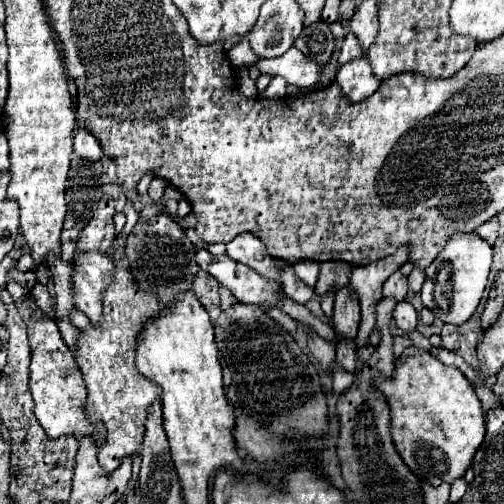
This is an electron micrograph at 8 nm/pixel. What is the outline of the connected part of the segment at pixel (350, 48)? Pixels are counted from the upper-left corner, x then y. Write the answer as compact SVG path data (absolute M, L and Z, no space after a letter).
M348 32L346 38L344 38L344 44L342 44L342 50L340 50L340 54L338 54L336 64L338 64L338 66L344 66L344 64L348 64L348 62L352 62L352 60L356 60L356 58L360 58L360 56L362 56L362 50L360 50L358 40L354 38L352 32Z

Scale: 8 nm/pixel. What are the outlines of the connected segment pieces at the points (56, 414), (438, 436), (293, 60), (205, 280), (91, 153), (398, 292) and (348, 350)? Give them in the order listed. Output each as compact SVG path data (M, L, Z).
M8 282L8 292L12 294L20 314L26 320L28 326L28 342L32 350L32 362L30 362L30 392L34 398L34 414L44 428L44 432L56 440L60 436L72 434L74 438L94 438L98 444L98 432L96 428L88 422L84 414L84 404L86 404L86 388L84 388L84 378L82 372L74 360L74 352L64 344L60 338L58 326L52 318L48 318L32 300L32 294L20 286L18 282Z
M408 346L390 378L376 376L376 388L390 404L392 440L404 464L432 486L464 476L486 432L482 406L468 378L458 368L438 362L430 352Z
M290 48L286 54L278 58L260 58L258 62L250 64L248 68L258 68L260 74L278 74L290 86L296 88L312 88L320 80L320 66L304 56L298 48Z
M202 270L196 274L194 284L192 284L192 292L196 294L196 298L200 300L204 310L210 314L212 324L216 324L216 320L220 316L218 288L220 288L220 284L214 280L214 276L210 276L208 272L202 272Z
M78 128L76 134L74 134L74 152L80 158L92 160L92 162L96 162L96 160L102 158L102 150L100 150L98 140L90 132L86 132L82 128Z
M394 272L382 286L382 296L388 298L396 298L398 302L402 302L406 298L406 292L408 292L408 286L406 286L406 276L402 276L400 272Z
M340 340L336 346L336 364L346 372L356 372L356 346L354 340Z

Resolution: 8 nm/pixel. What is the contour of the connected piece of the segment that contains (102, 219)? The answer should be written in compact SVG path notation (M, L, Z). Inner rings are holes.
M108 194L102 196L100 206L96 208L92 220L78 236L78 250L76 252L106 252L112 246L114 240L114 202L108 198Z

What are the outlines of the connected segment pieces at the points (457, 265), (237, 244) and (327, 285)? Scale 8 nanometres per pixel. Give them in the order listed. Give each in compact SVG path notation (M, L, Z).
M456 232L456 236L450 236L448 244L444 244L444 248L440 250L440 256L436 256L436 260L426 268L426 282L420 292L422 304L430 308L434 316L440 318L442 322L448 324L466 322L482 300L488 272L492 266L492 256L494 256L492 246L474 232L468 234Z
M242 232L234 240L230 240L226 244L226 254L232 260L250 266L252 270L256 270L260 276L264 276L268 280L280 280L280 272L274 266L272 256L264 248L262 240L256 238L252 232Z
M322 262L320 264L320 276L318 276L318 282L316 282L316 294L318 296L324 296L328 294L330 290L340 290L344 286L350 284L350 272L352 272L352 266L350 264L344 264L344 262Z

